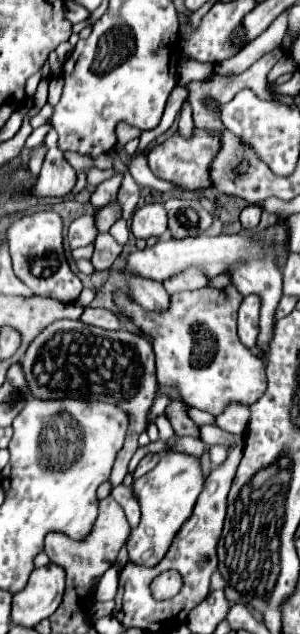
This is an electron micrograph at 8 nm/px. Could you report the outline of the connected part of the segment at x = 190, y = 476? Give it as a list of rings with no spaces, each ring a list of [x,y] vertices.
[[[181,452],[161,454],[159,464],[151,472],[133,482],[133,490],[141,506],[141,522],[127,540],[131,562],[155,566],[165,556],[177,530],[191,516],[197,496],[203,490],[203,482],[205,478],[201,472],[201,460],[193,454],[181,454]]]

